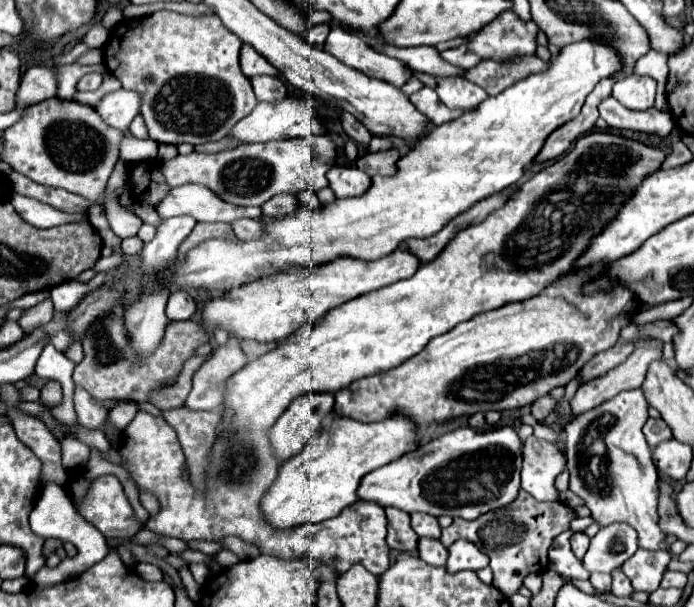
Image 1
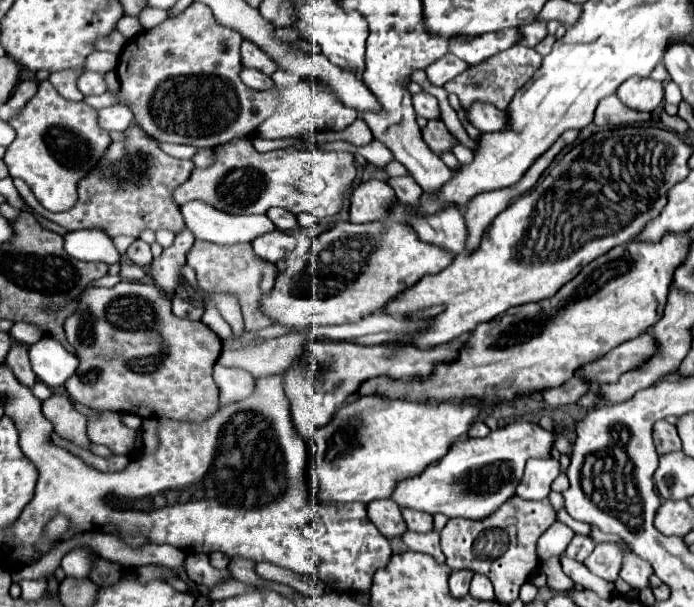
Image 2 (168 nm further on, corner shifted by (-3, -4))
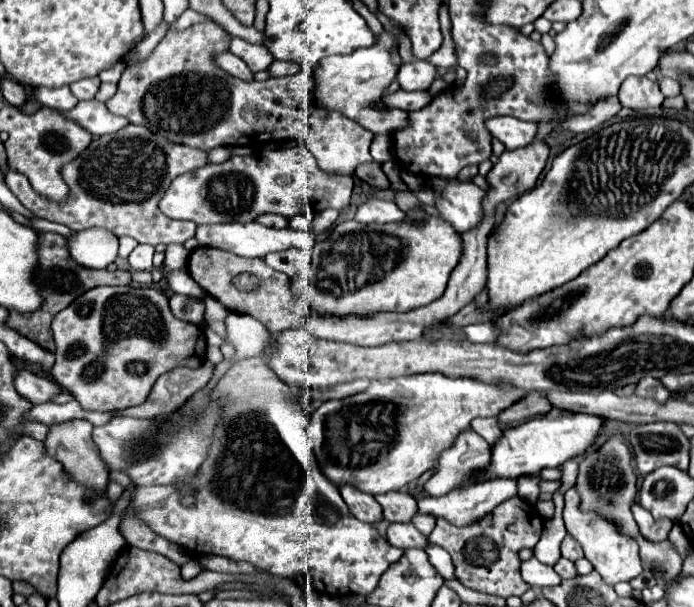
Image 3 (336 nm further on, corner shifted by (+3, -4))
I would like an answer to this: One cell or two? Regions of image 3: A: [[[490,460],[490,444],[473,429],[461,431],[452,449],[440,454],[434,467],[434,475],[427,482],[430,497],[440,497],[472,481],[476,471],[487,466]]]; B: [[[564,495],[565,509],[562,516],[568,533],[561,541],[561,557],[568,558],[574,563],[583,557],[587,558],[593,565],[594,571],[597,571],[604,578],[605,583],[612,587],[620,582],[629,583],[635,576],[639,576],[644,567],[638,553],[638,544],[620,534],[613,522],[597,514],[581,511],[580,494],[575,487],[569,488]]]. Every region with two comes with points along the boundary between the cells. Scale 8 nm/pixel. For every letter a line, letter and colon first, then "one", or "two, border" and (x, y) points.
A: one
B: two, border (567, 533), (581, 546), (584, 556)

